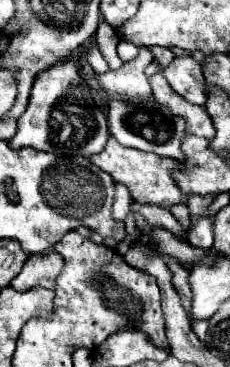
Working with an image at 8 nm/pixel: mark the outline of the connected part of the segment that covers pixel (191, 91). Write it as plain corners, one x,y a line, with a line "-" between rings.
180,56
174,58
166,68
164,76
168,84
188,102
204,106
204,76
202,76
202,66
190,56

